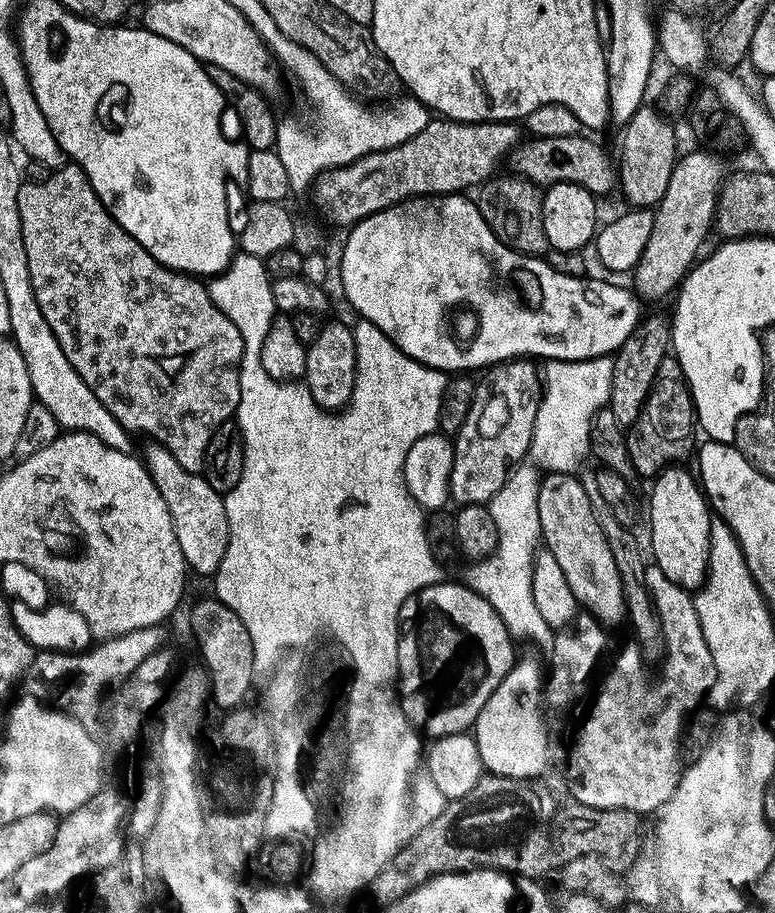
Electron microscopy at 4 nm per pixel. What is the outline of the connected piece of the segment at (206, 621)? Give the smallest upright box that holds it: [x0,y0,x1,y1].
[192,602,258,710]

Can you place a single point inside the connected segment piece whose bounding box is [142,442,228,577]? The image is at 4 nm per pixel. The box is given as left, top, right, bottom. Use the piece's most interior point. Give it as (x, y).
(198, 512)

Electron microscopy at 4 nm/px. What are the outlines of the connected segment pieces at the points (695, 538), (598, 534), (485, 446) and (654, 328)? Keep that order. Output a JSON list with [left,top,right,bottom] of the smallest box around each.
[[646,466,714,590],[536,471,626,625],[448,358,542,506],[607,316,670,429]]

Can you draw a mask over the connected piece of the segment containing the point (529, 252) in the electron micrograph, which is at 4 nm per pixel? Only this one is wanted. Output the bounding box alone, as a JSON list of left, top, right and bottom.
[475,175,549,257]

